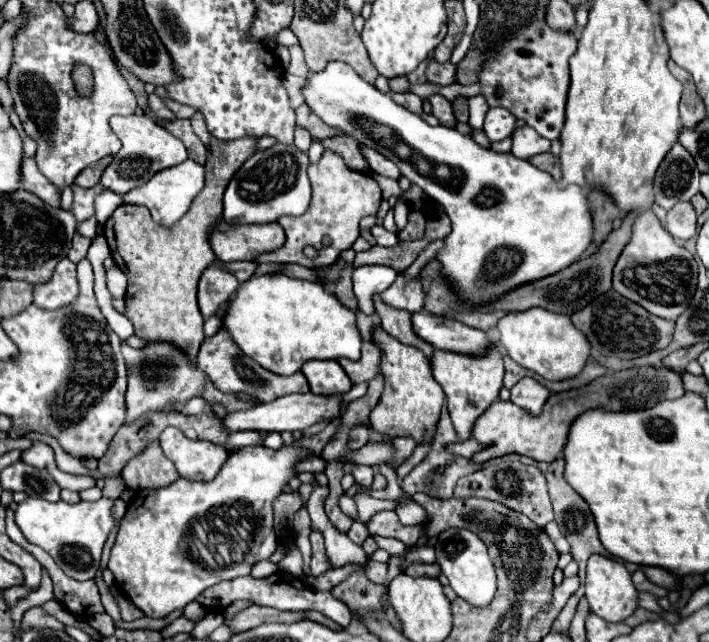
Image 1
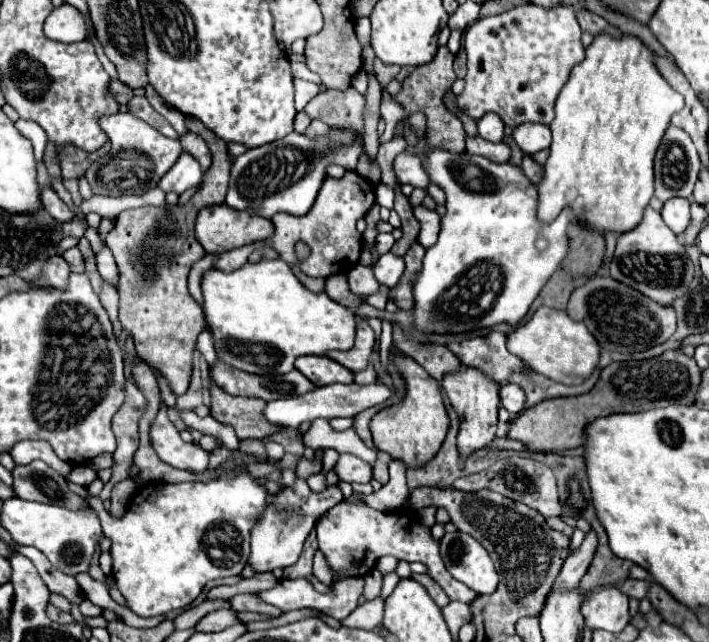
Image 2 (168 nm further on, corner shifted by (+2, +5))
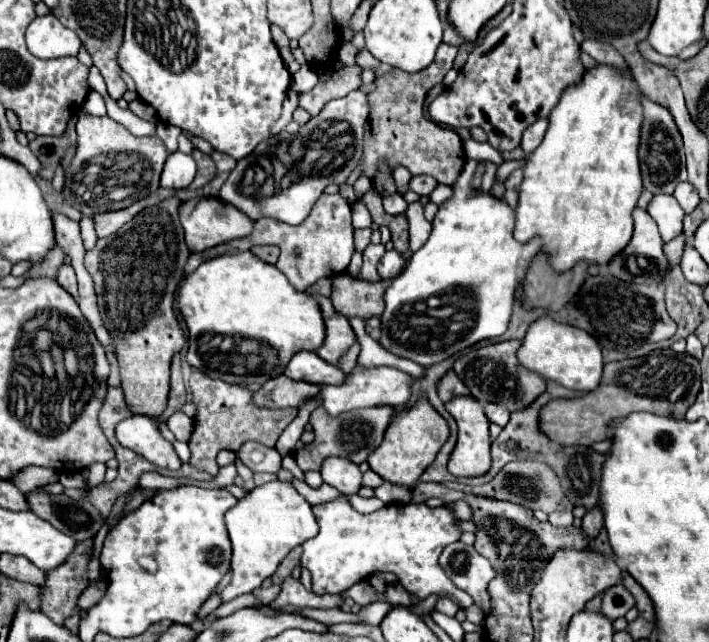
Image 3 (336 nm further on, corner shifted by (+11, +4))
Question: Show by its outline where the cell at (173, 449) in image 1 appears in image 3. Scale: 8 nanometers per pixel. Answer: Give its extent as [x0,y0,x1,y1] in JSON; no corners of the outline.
[116,416,182,470]

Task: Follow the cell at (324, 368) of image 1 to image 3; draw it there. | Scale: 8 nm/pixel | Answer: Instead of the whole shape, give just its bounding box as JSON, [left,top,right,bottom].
[284,350,346,386]

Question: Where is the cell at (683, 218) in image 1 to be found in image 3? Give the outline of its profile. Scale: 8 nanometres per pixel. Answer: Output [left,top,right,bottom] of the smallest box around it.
[648,194,684,242]

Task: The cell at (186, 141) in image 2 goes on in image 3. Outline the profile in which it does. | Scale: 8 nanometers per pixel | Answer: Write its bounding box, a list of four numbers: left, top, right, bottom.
[190,150,216,190]

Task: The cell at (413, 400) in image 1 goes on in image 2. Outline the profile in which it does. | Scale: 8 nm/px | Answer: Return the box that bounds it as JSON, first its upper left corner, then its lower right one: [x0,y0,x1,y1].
[369,351,449,467]

